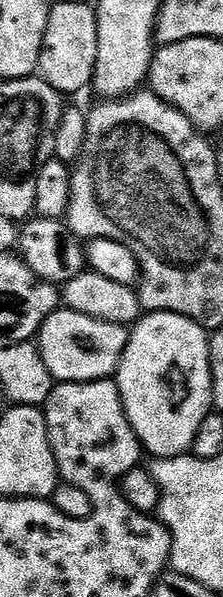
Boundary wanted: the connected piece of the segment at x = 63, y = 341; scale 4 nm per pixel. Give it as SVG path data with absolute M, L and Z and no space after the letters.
M66 307L45 319L37 334L37 348L56 382L105 381L114 378L127 346L128 326L110 325Z

